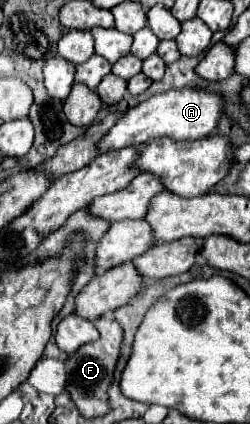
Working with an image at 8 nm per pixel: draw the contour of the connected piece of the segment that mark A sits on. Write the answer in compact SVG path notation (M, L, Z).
M178 89L158 93L136 107L130 107L116 125L98 141L98 151L106 153L110 149L138 147L158 137L170 137L174 141L194 141L210 135L222 117L222 99L216 93L206 93L200 89Z

